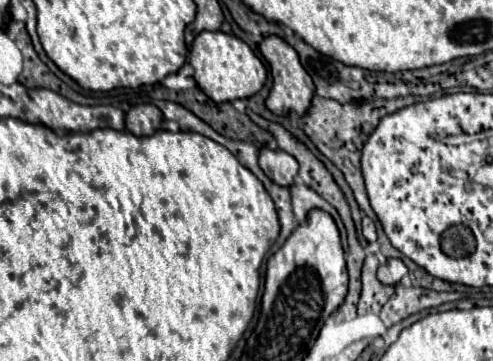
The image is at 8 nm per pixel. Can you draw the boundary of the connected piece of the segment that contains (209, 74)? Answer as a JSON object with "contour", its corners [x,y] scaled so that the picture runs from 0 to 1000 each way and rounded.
{"contour":[[[414,86],[398,97],[385,136],[385,180],[394,186],[394,219],[402,241],[438,285],[511,269],[531,247],[544,202],[535,175],[491,108],[450,86]]]}

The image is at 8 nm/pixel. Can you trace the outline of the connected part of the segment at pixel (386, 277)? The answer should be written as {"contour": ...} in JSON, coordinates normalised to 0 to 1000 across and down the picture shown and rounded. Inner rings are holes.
{"contour":[[[791,712],[779,734],[767,740],[767,773],[783,789],[803,789],[824,756],[828,756],[824,734],[811,717],[799,717],[799,712]]]}

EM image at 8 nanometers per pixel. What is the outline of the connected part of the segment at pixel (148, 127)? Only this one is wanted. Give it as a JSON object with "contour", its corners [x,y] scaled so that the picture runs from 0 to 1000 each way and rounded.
{"contour":[[[272,291],[256,313],[256,357],[272,374],[308,374],[329,346],[329,313],[316,302],[316,291]]]}

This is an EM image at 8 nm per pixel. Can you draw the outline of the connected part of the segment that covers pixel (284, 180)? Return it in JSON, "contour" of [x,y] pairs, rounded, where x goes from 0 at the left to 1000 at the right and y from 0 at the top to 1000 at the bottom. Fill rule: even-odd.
{"contour":[[[527,407],[523,457],[564,512],[592,512],[604,485],[604,446],[568,413],[552,418],[544,407]]]}

